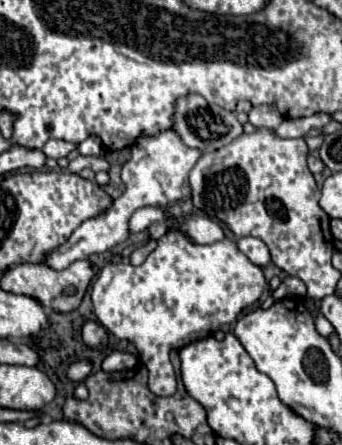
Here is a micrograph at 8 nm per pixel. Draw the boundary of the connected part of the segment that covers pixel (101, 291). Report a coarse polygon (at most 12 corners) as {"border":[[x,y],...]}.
{"border":[[169,229],[139,267],[105,265],[101,325],[135,343],[159,397],[169,351],[259,301],[261,267]]}

